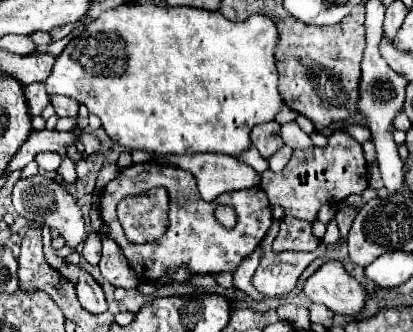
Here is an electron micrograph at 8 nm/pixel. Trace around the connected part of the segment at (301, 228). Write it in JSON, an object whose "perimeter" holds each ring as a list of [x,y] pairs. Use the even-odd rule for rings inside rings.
{"perimeter":[[[284,218],[280,222],[280,232],[272,244],[276,252],[312,252],[318,248],[318,238],[312,234],[312,224],[306,220],[296,220],[296,218]]]}

